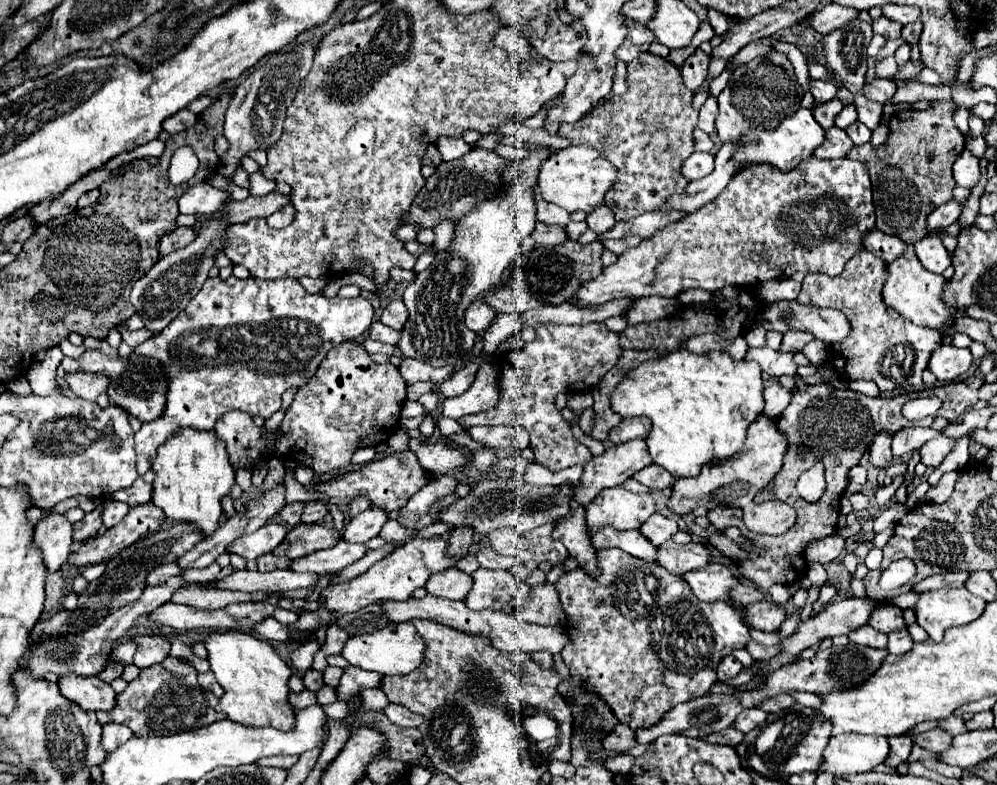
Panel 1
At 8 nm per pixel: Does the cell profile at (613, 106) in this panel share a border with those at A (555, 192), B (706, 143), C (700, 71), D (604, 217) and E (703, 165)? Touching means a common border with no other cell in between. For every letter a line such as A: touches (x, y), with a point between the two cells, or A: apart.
A: touches (607, 159)
B: touches (692, 138)
C: touches (683, 81)
D: touches (612, 211)
E: touches (682, 167)

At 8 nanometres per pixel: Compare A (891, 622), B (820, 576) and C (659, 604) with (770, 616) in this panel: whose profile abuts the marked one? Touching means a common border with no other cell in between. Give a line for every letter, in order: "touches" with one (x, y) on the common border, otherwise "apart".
A: apart
B: apart
C: touches (745, 622)

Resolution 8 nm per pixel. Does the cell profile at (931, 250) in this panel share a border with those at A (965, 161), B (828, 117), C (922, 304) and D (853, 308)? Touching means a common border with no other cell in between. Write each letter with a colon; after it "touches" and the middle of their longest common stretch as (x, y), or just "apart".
A: apart
B: apart
C: touches (921, 264)
D: apart

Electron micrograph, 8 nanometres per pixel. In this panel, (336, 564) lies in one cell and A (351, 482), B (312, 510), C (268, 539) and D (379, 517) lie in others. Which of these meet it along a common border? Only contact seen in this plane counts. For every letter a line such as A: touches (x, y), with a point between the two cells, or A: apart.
A: apart
B: apart
C: apart
D: touches (352, 542)

